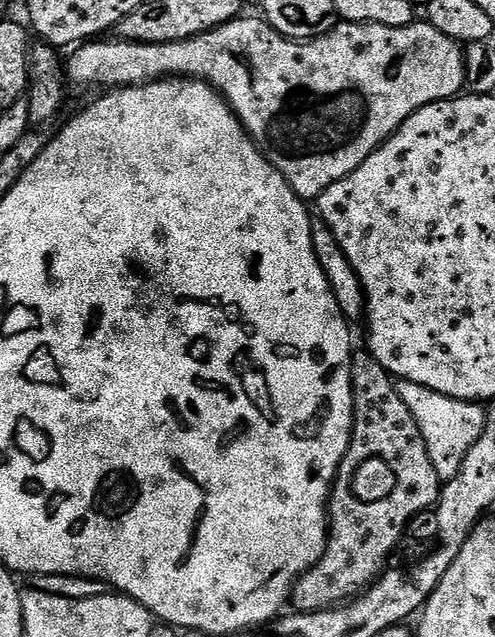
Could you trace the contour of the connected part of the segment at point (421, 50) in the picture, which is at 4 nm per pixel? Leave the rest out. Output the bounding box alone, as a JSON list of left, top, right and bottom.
[67,17,465,200]

